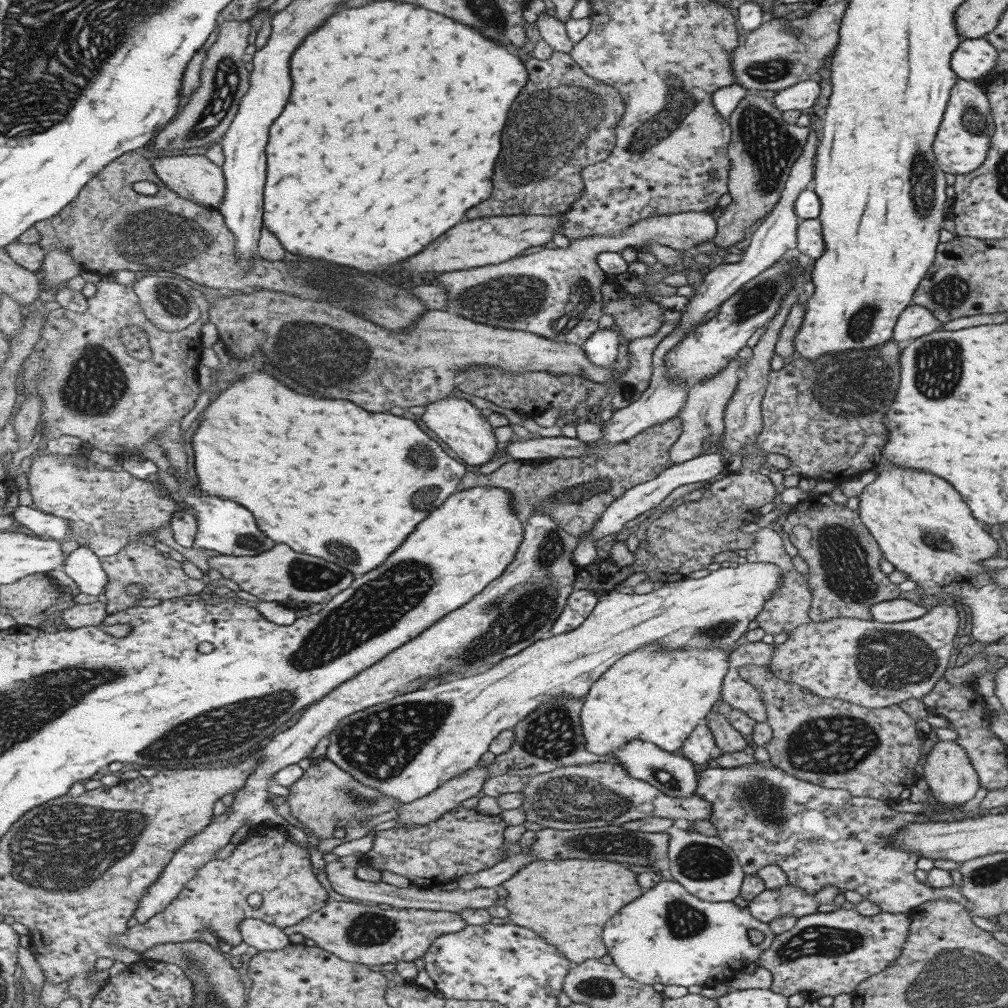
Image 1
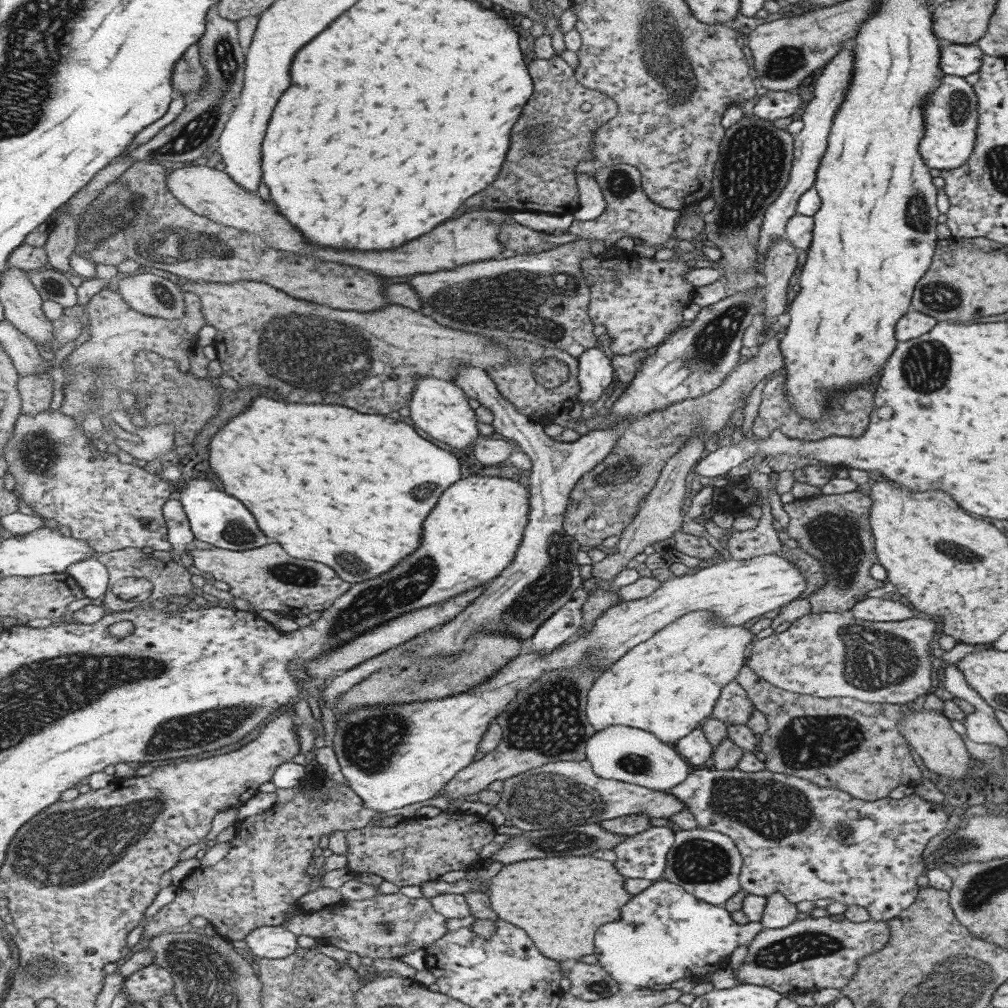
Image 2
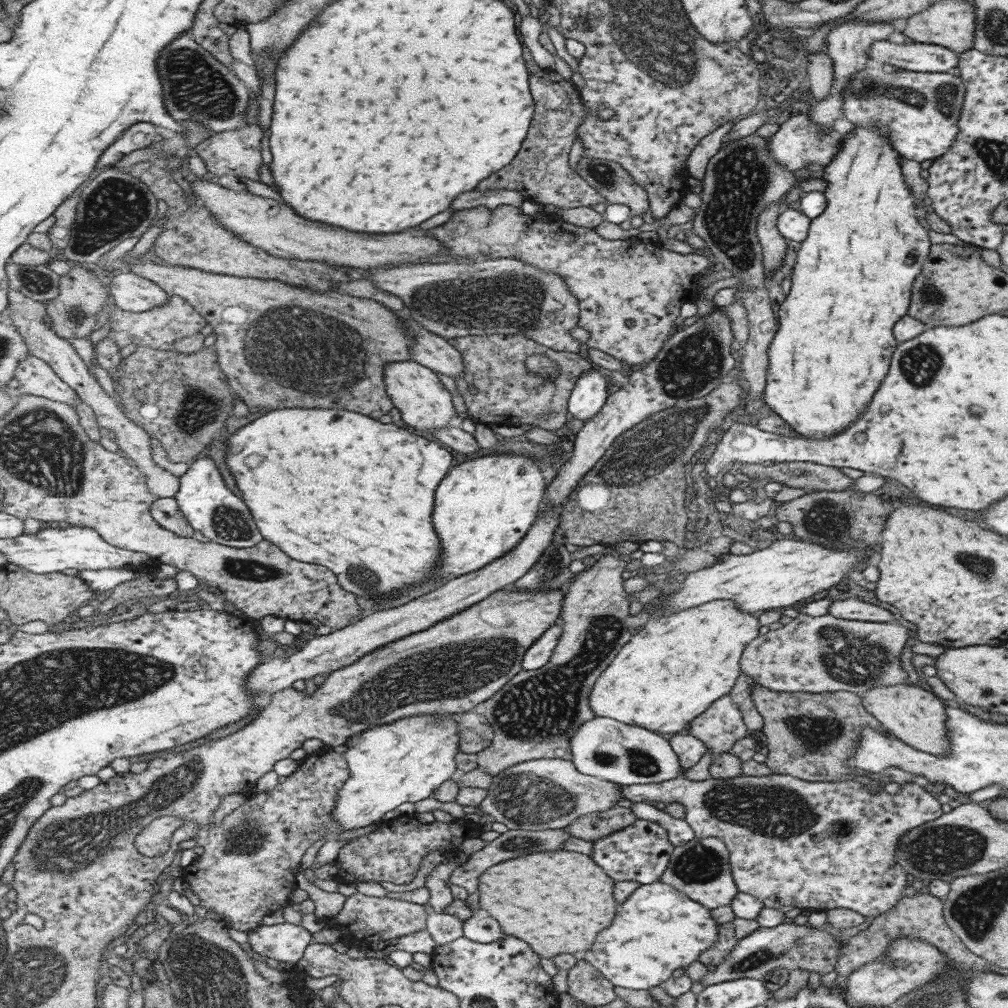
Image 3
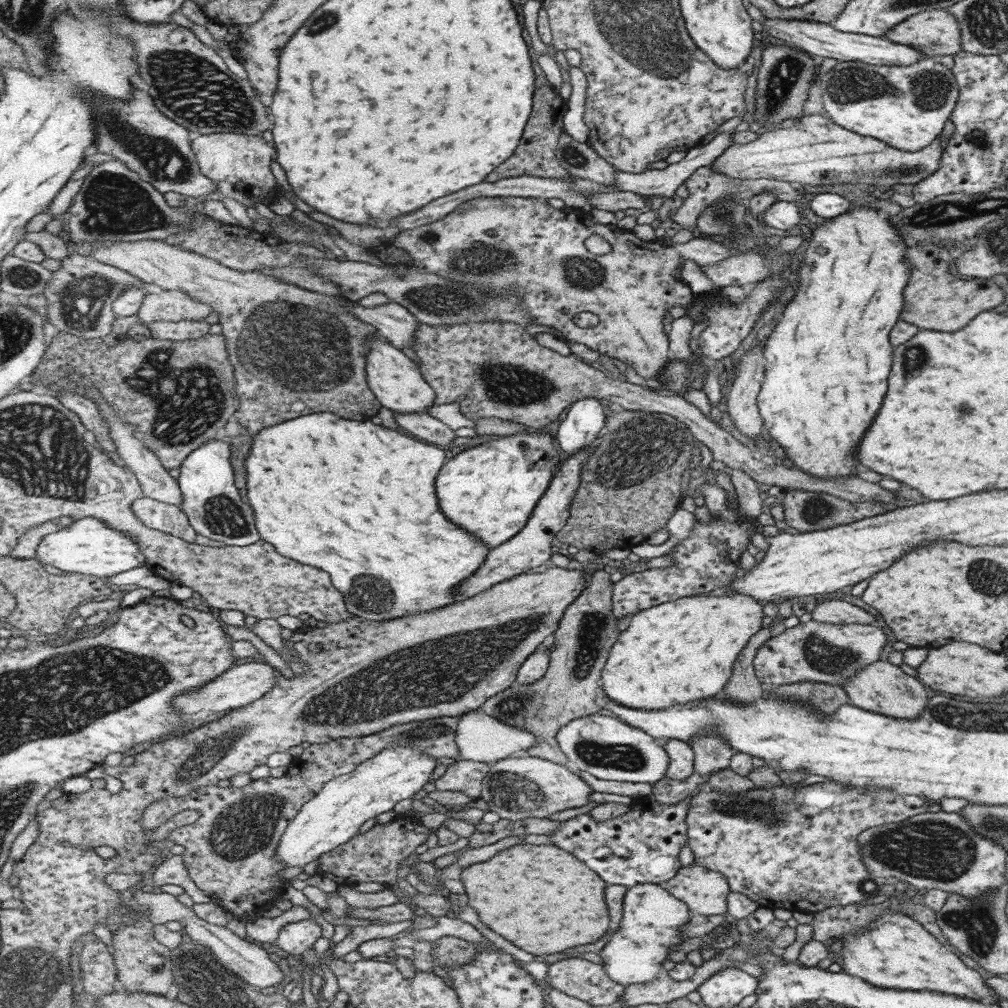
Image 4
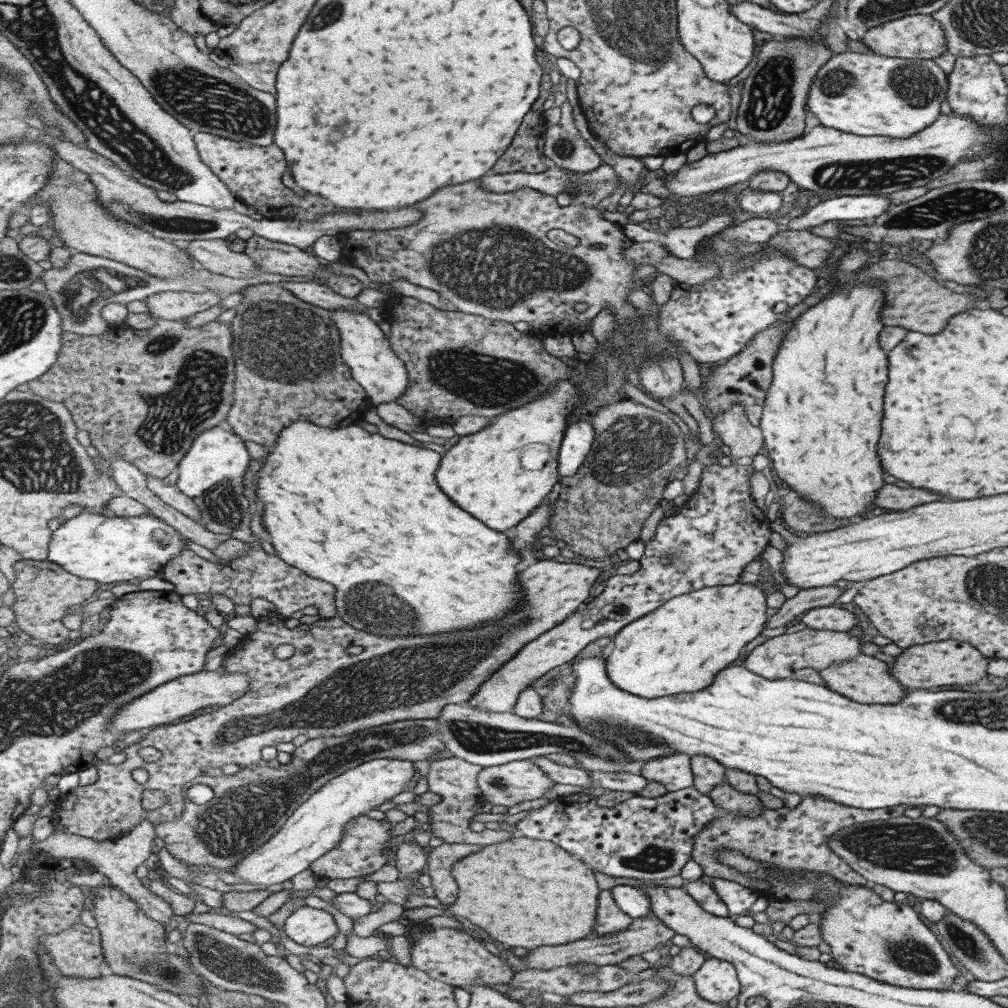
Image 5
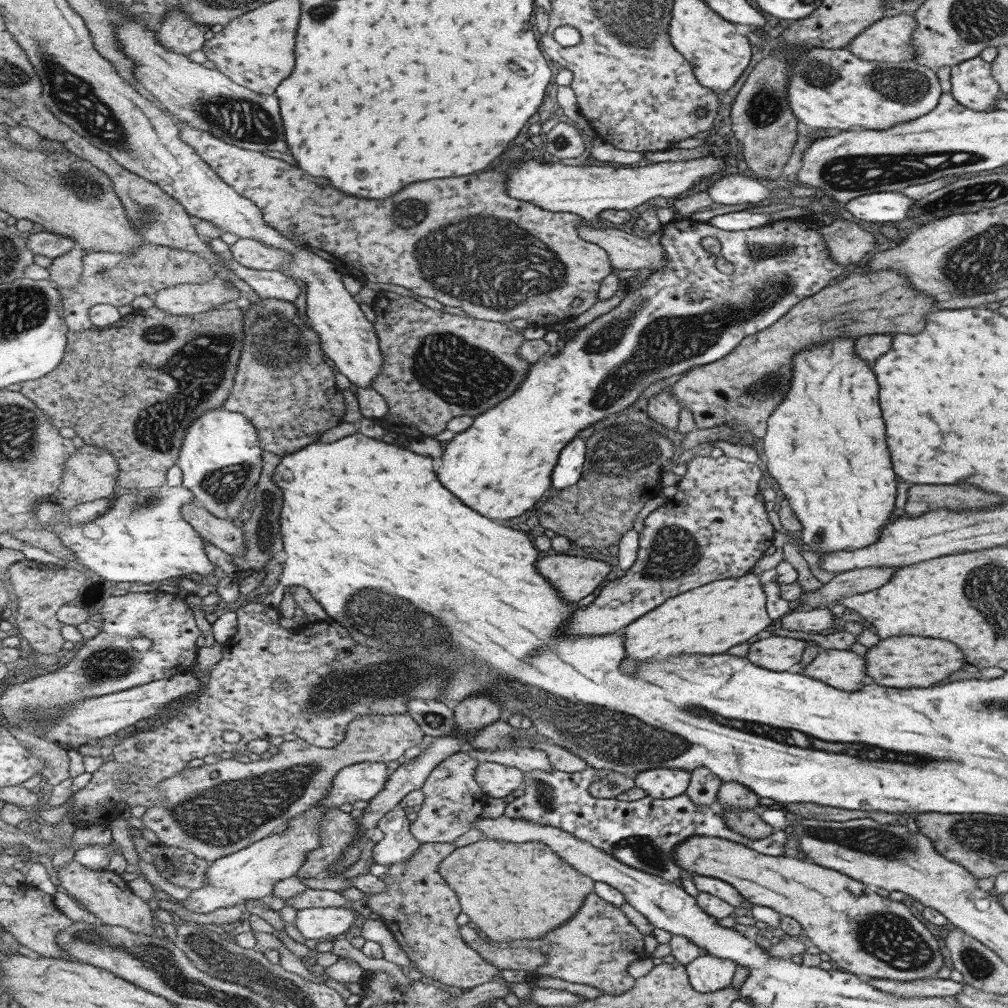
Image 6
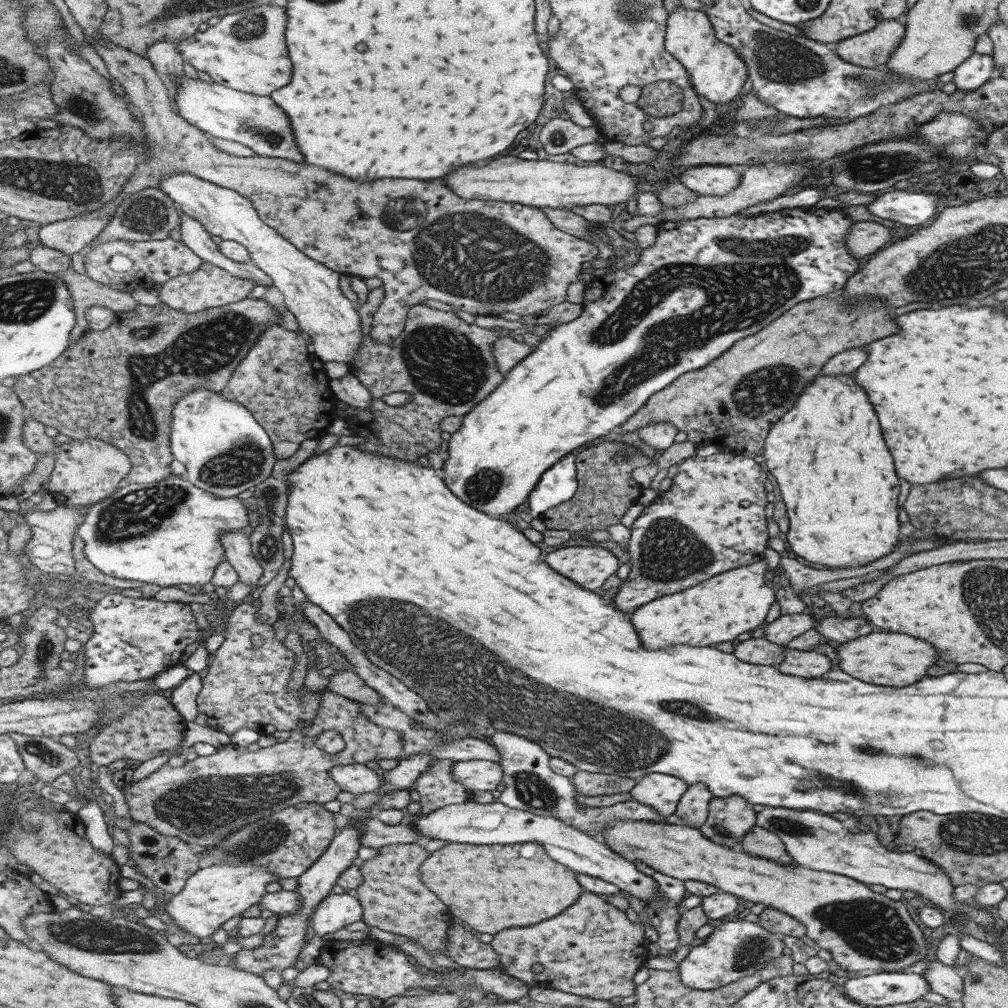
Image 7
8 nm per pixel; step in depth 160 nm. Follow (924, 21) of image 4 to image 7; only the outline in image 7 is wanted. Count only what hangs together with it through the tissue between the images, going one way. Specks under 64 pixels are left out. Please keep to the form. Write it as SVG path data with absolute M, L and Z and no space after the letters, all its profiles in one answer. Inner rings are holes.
M902 19L879 21L870 31L831 44L835 54L849 64L869 68L882 65L904 35Z

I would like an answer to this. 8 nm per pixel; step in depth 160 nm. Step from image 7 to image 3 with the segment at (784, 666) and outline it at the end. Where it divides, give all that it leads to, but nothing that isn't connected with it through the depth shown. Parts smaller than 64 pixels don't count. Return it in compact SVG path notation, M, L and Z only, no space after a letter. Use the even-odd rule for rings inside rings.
M891 684L886 687L873 687L859 697L863 708L902 743L934 755L946 755L950 751L945 727L947 715L944 713L943 703L922 686Z

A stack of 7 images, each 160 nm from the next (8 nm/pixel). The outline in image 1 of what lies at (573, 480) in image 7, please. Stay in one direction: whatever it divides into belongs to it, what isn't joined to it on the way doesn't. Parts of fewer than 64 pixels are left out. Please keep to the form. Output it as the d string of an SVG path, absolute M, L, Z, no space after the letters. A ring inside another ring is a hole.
M599 329L583 348L595 366L608 366L614 364L619 356L619 337L621 338L621 332L618 329Z

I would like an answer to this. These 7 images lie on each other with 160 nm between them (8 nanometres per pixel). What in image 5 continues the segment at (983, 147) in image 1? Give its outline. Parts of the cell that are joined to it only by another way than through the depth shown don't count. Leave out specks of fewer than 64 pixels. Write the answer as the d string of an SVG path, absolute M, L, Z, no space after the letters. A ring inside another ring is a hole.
M847 50L832 54L818 68L807 91L806 113L815 115L820 126L840 132L903 140L937 120L947 89L947 77L931 59L909 60Z

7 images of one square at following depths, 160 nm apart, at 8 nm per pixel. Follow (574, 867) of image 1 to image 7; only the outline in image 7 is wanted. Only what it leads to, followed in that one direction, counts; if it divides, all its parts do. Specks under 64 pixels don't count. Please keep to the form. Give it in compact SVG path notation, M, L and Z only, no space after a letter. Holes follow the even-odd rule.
M448 842L422 865L422 880L451 908L453 916L479 932L497 934L511 926L549 920L577 903L585 892L577 873L547 853L537 843L475 846Z

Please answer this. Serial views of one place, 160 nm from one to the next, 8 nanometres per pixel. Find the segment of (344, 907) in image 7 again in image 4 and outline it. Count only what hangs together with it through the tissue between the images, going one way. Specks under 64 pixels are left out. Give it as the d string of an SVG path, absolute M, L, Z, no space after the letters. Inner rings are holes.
M309 917L299 922L286 924L276 940L276 951L278 953L291 952L291 954L306 954L315 942L323 936L321 924L313 917Z

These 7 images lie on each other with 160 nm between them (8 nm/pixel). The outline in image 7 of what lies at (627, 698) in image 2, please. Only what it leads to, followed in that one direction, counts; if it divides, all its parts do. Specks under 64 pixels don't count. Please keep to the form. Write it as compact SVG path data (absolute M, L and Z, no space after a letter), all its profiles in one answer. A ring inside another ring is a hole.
M765 559L754 562L746 567L734 568L713 576L699 584L699 588L687 588L687 591L663 596L639 608L629 618L637 629L645 648L659 650L673 644L689 644L689 646L713 647L717 643L731 642L738 634L750 632L762 626L771 603L775 600L775 589L769 588L763 580L763 572L767 569Z

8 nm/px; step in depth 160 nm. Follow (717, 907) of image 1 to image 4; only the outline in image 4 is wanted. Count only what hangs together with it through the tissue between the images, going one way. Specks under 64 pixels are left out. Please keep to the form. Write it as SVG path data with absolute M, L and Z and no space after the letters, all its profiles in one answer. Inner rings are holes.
M661 884L628 887L619 929L614 939L599 952L611 980L629 988L632 984L646 983L665 974L663 962L668 960L671 948L685 939L682 930L689 926L692 914L689 904L679 900Z

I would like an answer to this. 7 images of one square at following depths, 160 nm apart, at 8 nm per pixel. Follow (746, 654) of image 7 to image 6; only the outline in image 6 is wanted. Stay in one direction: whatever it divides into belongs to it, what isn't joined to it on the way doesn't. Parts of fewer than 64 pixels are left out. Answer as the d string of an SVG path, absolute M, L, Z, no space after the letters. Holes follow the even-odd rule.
M772 635L753 642L745 658L751 664L770 671L793 671L805 648L806 640Z

